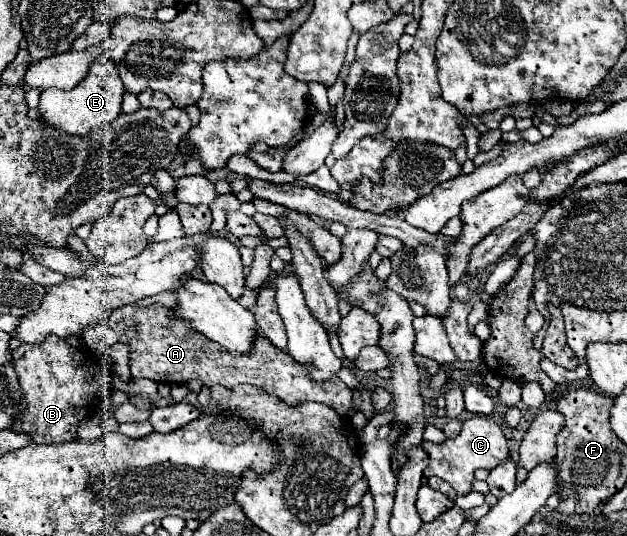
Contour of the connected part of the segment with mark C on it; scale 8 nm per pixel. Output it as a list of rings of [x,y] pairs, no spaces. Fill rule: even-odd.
[[[479,416],[477,418],[471,418],[471,420],[465,420],[463,422],[463,430],[459,432],[457,438],[445,440],[443,444],[423,442],[421,446],[425,448],[425,452],[431,458],[429,476],[443,478],[461,496],[471,492],[473,472],[477,468],[495,468],[495,466],[503,464],[509,458],[509,448],[507,448],[507,442],[505,442],[505,436],[503,436],[499,424],[493,422],[491,418],[479,418]]]

